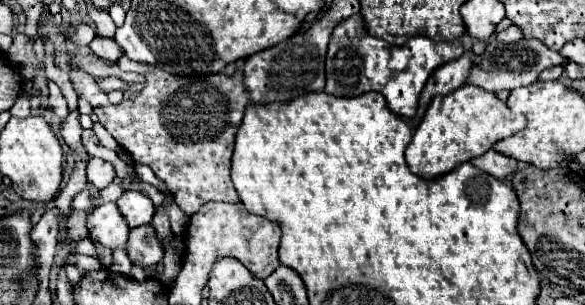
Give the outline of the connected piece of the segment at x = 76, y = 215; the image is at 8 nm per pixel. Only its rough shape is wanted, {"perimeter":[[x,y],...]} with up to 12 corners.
{"perimeter":[[73,211],[67,219],[71,253],[75,243],[87,237],[87,211]]}

